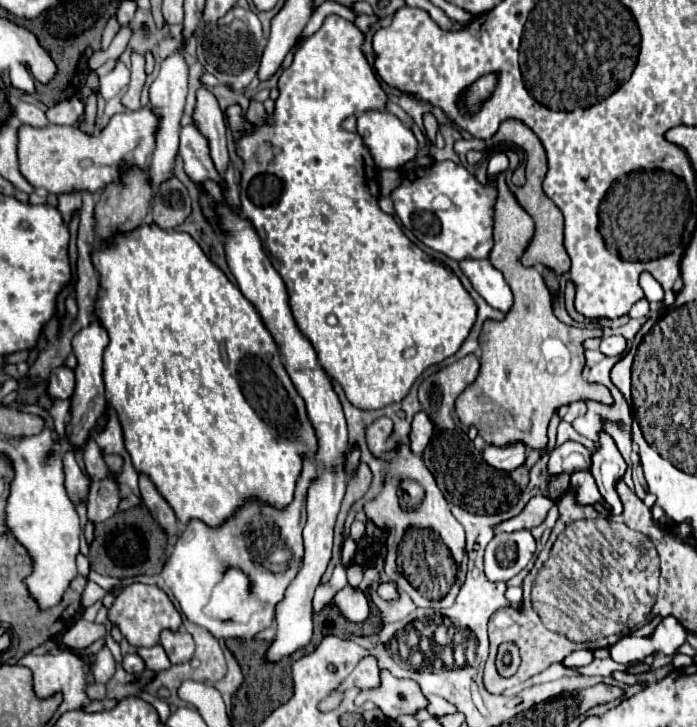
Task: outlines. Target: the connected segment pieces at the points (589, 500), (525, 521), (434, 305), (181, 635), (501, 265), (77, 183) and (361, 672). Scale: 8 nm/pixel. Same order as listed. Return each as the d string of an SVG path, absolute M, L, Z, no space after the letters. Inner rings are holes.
M577 471L571 477L571 489L577 493L577 501L583 505L595 505L601 503L601 495L597 491L597 485L589 471Z
M537 495L533 497L525 509L517 515L517 517L511 517L507 521L501 521L499 525L495 525L495 533L501 533L501 531L521 531L521 529L531 529L539 523L543 523L543 519L547 517L547 511L551 509L555 501L549 499L549 497L543 497L543 495Z
M329 15L325 19L323 27L311 39L301 43L301 49L295 53L293 63L279 77L279 99L275 101L273 123L251 129L251 125L247 121L243 121L239 105L233 105L227 109L227 119L229 119L229 125L235 133L235 137L237 137L237 155L245 163L245 169L241 175L241 209L243 209L243 215L253 221L261 241L265 243L265 247L269 251L269 259L271 259L273 267L277 269L277 273L285 281L285 287L287 287L289 299L291 299L289 307L291 307L291 313L295 317L299 331L311 341L321 367L327 371L329 377L339 381L339 385L343 387L351 405L355 405L359 409L381 409L381 407L387 407L391 403L401 401L409 393L413 381L429 365L435 365L435 363L451 357L461 347L461 343L467 339L467 335L475 323L477 305L475 305L473 297L467 293L467 289L461 285L459 277L451 269L437 263L423 249L419 249L415 243L411 243L407 239L407 235L403 233L403 229L399 227L399 223L391 215L387 215L379 209L379 205L377 205L379 169L377 169L369 149L363 145L363 139L357 133L349 133L341 127L341 123L349 115L361 115L365 111L383 111L387 107L387 93L381 89L373 67L367 63L365 55L361 53L363 39L365 39L365 35L351 21L337 17L337 15Z
M181 629L177 633L163 631L161 633L161 645L163 645L163 649L165 649L165 653L173 665L189 661L195 653L195 643L185 629Z
M499 185L499 197L495 203L495 247L491 249L489 261L503 273L507 285L513 291L513 309L505 313L501 321L487 319L479 335L481 347L481 371L473 385L469 385L455 401L455 411L465 425L479 429L479 435L489 445L507 445L523 441L529 449L547 445L547 427L551 415L561 405L573 401L595 399L601 403L611 403L611 393L605 385L595 385L583 379L585 355L583 341L587 337L601 337L599 327L577 329L561 323L553 315L552 295L545 287L541 273L535 267L523 267L521 255L533 237L533 219L519 205L515 195L507 185ZM547 337L561 339L571 351L571 369L563 375L551 375L545 369L541 355L541 343Z
M149 105L113 115L109 125L93 137L81 133L77 127L45 125L37 129L31 125L21 125L17 131L21 175L35 189L45 189L55 195L75 193L81 189L87 189L91 193L99 191L109 181L115 181L119 177L121 165L129 169L129 165L143 167L149 163L153 155L157 125L157 113L153 113Z
M365 657L349 677L355 679L353 683L359 689L373 689L373 687L379 687L379 683L381 683L379 667L377 667L377 661L373 657Z

